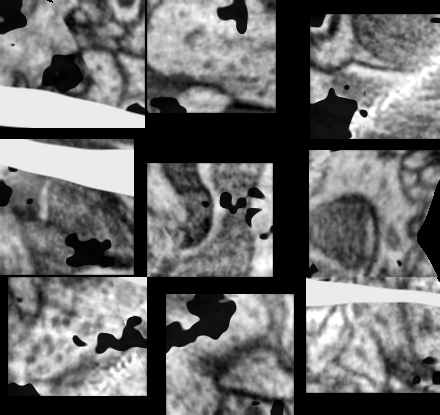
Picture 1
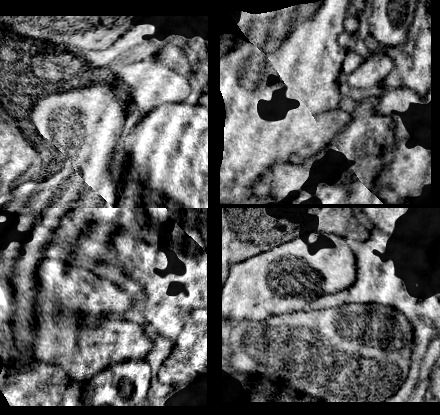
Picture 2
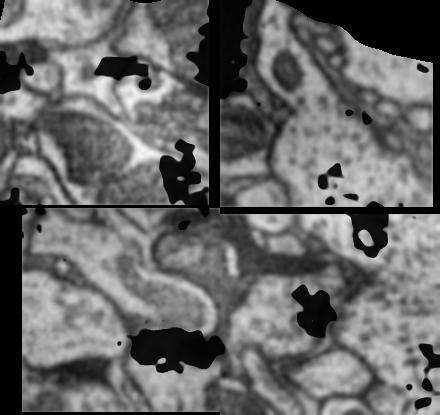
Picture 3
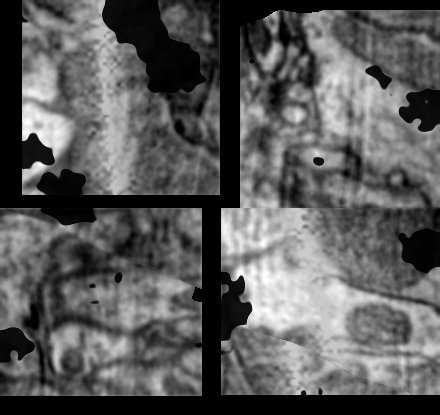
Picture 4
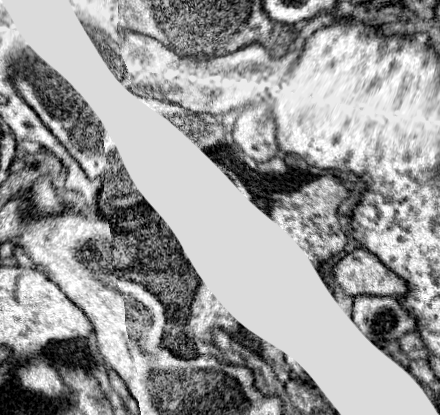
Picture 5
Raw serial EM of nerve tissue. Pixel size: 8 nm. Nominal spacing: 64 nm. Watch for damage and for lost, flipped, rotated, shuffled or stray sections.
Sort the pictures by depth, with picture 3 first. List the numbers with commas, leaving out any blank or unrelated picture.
3, 5, 1, 2, 4

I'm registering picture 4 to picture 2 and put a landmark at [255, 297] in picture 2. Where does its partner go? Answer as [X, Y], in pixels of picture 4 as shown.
[428, 338]

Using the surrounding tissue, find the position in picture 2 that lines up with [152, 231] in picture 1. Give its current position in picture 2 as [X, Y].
[202, 321]

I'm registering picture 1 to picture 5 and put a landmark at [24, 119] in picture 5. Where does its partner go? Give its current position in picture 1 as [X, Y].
[386, 272]

